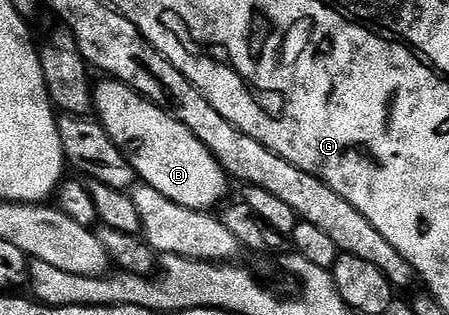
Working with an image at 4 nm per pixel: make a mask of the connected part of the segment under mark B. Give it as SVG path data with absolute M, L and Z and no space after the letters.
M105 78L102 81L102 84L98 83L93 90L96 119L105 127L105 133L109 135L111 142L115 142L117 149L129 159L129 165L133 167L134 173L140 179L142 176L145 179L142 181L148 187L159 190L159 194L163 194L163 198L171 198L171 202L175 202L179 206L202 210L216 209L226 199L224 196L229 192L231 180L225 175L221 164L211 154L211 150L207 150L207 146L203 146L203 142L199 142L199 138L195 138L195 134L191 134L191 130L187 130L187 126L183 126L183 122L179 122L149 100L144 100L133 88L120 84L119 81L112 78Z

